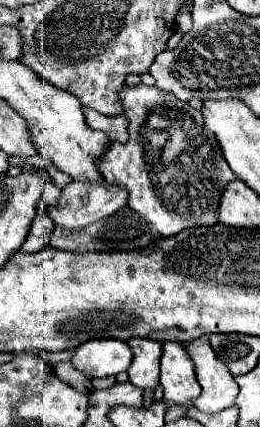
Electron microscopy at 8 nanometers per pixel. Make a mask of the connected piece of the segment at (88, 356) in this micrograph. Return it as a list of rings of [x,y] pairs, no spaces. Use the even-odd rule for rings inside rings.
[[[92,339],[74,349],[72,363],[86,377],[108,377],[126,371],[132,363],[132,349],[118,339]]]

